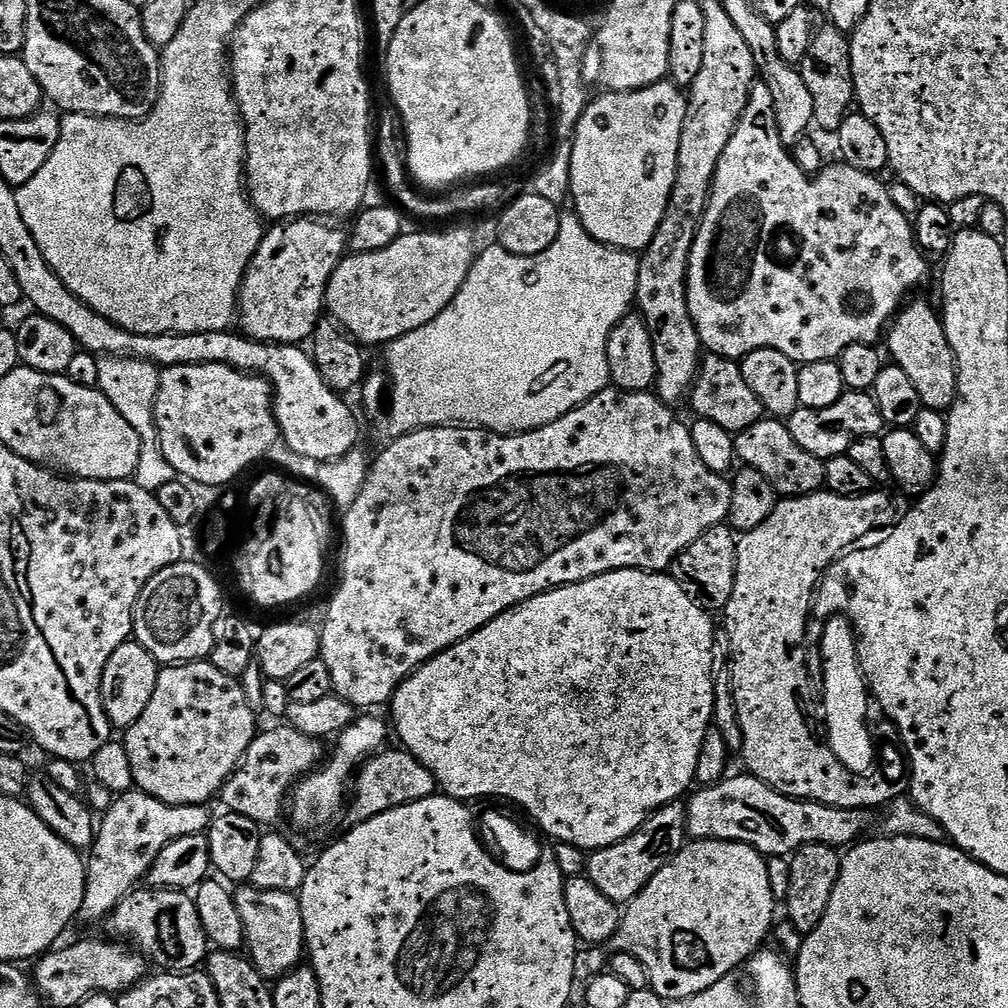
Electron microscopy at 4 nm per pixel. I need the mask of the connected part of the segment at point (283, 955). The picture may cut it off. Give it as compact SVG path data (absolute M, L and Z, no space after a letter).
M240 886L234 892L238 914L242 914L246 952L252 964L269 982L281 980L305 959L304 923L300 901L293 893Z

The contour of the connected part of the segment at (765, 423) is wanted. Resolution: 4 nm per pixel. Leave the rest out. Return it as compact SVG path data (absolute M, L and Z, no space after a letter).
M765 418L754 422L754 426L746 426L746 430L735 433L736 459L745 468L758 470L770 486L774 486L777 497L787 498L789 496L805 496L814 494L824 488L824 461L819 460L814 454L806 454L798 442L794 442L794 434L790 434L787 423L780 418Z

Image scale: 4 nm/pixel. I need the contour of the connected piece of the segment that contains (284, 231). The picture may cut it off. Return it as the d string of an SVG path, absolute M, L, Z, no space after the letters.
M293 218L287 222L273 223L265 231L240 287L238 328L243 335L267 344L303 345L311 341L318 322L326 312L324 299L330 278L344 259L350 244L345 229L343 232L342 229L331 228L328 224L331 223L321 222L316 218Z

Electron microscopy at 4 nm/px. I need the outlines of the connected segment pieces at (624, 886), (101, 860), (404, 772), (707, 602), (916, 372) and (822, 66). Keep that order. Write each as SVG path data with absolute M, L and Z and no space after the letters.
M683 803L668 804L648 817L648 821L622 842L595 849L588 856L588 881L617 906L626 906L684 848L688 835L688 809Z
M133 790L121 792L110 810L99 817L96 838L86 856L86 890L79 919L88 924L107 921L113 910L147 877L158 854L178 838L207 833L209 809L203 804L174 806L150 794Z
M400 746L395 747L389 747L374 756L369 756L360 765L354 777L350 807L346 812L347 819L352 819L353 825L366 822L378 814L386 814L386 810L394 810L410 802L422 802L422 798L437 795L438 785L434 774L430 774L430 770L426 770L426 766L422 766L422 762L418 762L418 758L414 758L411 752Z
M727 523L714 526L702 534L673 562L670 575L672 579L690 594L690 598L702 611L709 614L723 613L734 594L734 578L736 577L736 541L737 533Z
M924 300L905 303L887 329L887 340L891 363L906 370L910 382L914 382L914 387L918 389L918 398L922 398L924 407L939 412L951 409L956 400L958 372L941 313L937 309L935 312Z
M825 26L821 32L819 29L813 35L810 50L799 65L806 87L810 89L810 95L814 98L815 127L820 127L824 132L839 133L842 122L850 115L850 109L854 104L856 91L850 62L851 49L849 37L845 33Z

